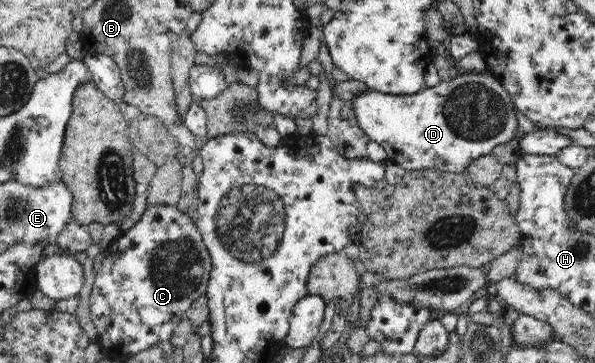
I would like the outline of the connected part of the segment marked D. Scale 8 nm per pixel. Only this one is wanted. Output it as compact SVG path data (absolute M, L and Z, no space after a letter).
M456 71L451 80L442 81L411 96L382 94L367 89L351 102L358 128L370 141L381 144L388 151L388 163L402 166L408 171L435 169L463 173L473 160L489 156L496 146L517 139L516 128L519 126L514 112L515 104L491 73Z

